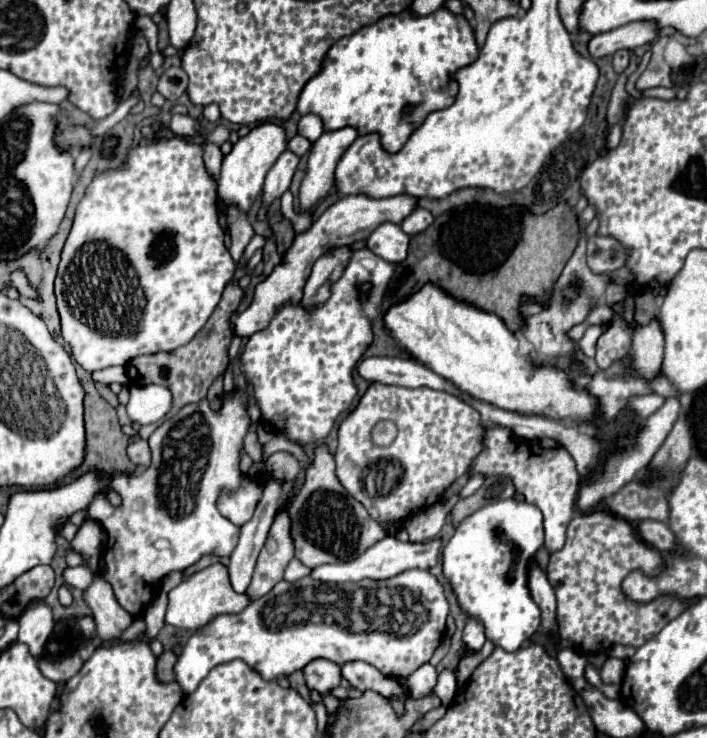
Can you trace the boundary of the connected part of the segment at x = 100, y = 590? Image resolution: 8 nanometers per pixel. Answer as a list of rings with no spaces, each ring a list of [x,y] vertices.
[[[96,574],[90,586],[82,592],[82,598],[94,614],[98,636],[104,640],[120,636],[134,620],[132,614],[118,604],[112,586],[100,574]]]

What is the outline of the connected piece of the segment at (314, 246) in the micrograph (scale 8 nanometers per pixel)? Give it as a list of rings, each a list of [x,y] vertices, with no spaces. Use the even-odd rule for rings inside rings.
[[[356,194],[356,196],[344,196],[340,198],[336,204],[332,204],[318,220],[314,220],[314,224],[310,226],[308,232],[296,236],[292,248],[286,252],[282,264],[278,264],[274,268],[274,272],[256,286],[256,292],[254,292],[254,300],[252,304],[248,306],[248,310],[244,310],[242,314],[236,314],[236,318],[232,320],[234,322],[234,332],[238,336],[250,336],[262,328],[266,328],[266,324],[272,320],[274,312],[286,304],[286,302],[292,302],[292,304],[298,304],[302,300],[302,290],[304,290],[304,284],[312,272],[312,266],[314,262],[334,250],[334,248],[342,248],[342,246],[350,246],[358,240],[366,240],[370,236],[370,232],[374,232],[376,226],[380,226],[382,222],[394,222],[394,224],[400,224],[412,210],[416,208],[416,198],[412,196],[406,196],[406,194],[400,194],[400,196],[390,196],[390,198],[368,198],[364,194]]]

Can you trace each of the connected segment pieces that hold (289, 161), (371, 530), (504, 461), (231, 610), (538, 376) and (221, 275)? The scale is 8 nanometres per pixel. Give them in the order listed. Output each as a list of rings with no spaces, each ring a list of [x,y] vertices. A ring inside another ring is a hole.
[[[290,150],[282,152],[280,158],[274,162],[274,166],[270,168],[270,172],[266,174],[264,180],[264,190],[262,190],[262,206],[258,210],[258,220],[264,220],[268,214],[268,208],[274,200],[278,200],[290,186],[294,170],[298,166],[298,156]]]
[[[326,446],[316,448],[316,458],[306,468],[306,484],[290,504],[290,536],[294,540],[294,556],[308,568],[322,564],[348,562],[366,552],[372,544],[382,540],[386,532],[366,512],[366,508],[354,500],[336,478],[336,464]]]
[[[488,428],[484,450],[472,462],[472,474],[478,474],[478,472],[482,472],[486,476],[506,476],[506,478],[512,478],[512,482],[516,486],[516,492],[522,494],[526,502],[536,504],[542,510],[542,514],[544,514],[546,550],[552,554],[552,552],[558,552],[564,546],[566,526],[568,526],[568,522],[574,516],[574,502],[576,502],[576,496],[578,496],[578,490],[580,490],[580,480],[582,480],[582,476],[576,470],[576,464],[574,464],[572,456],[566,452],[566,448],[544,450],[544,448],[540,448],[538,440],[518,442],[508,428]]]
[[[212,564],[188,578],[184,578],[176,588],[172,588],[168,592],[168,608],[166,608],[166,616],[164,622],[180,628],[180,630],[200,630],[202,626],[206,626],[214,616],[220,614],[238,614],[242,612],[246,606],[250,604],[246,594],[236,594],[230,588],[230,580],[228,580],[228,570],[226,566]]]
[[[426,284],[422,290],[412,294],[412,298],[408,298],[406,302],[392,306],[384,316],[384,326],[388,334],[418,362],[432,368],[438,376],[450,380],[462,392],[478,400],[484,400],[488,404],[494,404],[504,410],[512,410],[512,412],[544,414],[554,420],[574,418],[578,422],[590,422],[596,416],[596,398],[590,396],[586,390],[574,390],[572,382],[562,370],[556,370],[550,366],[540,366],[540,368],[532,366],[526,360],[526,356],[518,352],[518,340],[496,314],[488,314],[466,302],[458,302],[456,298],[448,296],[434,284]]]
[[[172,136],[168,140],[158,140],[146,146],[136,146],[128,150],[128,158],[120,168],[98,172],[90,186],[86,188],[84,198],[76,208],[76,218],[70,230],[70,236],[62,250],[62,262],[58,268],[56,278],[56,298],[58,298],[58,312],[62,322],[62,338],[70,344],[74,360],[86,370],[96,372],[108,366],[124,366],[132,358],[140,354],[156,354],[162,350],[174,350],[184,346],[192,340],[192,336],[206,324],[210,314],[214,312],[216,304],[220,302],[224,286],[234,276],[236,264],[230,252],[224,248],[224,230],[218,222],[218,208],[216,205],[217,182],[208,174],[202,158],[202,146],[192,144],[186,136]]]

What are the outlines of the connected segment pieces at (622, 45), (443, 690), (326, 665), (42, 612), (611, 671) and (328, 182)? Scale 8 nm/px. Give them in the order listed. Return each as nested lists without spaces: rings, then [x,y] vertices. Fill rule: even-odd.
[[[654,20],[632,22],[632,24],[620,26],[616,30],[596,34],[590,40],[588,50],[594,58],[602,58],[602,56],[614,54],[618,50],[634,50],[638,46],[652,44],[658,38],[658,32],[660,32],[660,28],[658,28],[658,24],[654,24]]]
[[[442,670],[438,674],[438,682],[434,686],[434,692],[440,696],[442,704],[444,706],[450,706],[452,704],[452,698],[454,698],[454,692],[456,692],[456,670]]]
[[[312,660],[302,668],[306,686],[316,690],[318,694],[328,694],[332,688],[340,684],[340,666],[330,660]]]
[[[40,602],[34,608],[28,608],[20,620],[20,630],[18,630],[18,642],[28,646],[28,652],[34,658],[40,658],[46,650],[46,640],[50,640],[54,632],[54,620],[52,620],[52,610]]]
[[[608,658],[600,668],[600,678],[604,684],[620,684],[624,676],[624,660]]]
[[[342,128],[324,132],[310,148],[308,172],[300,186],[300,212],[308,212],[320,198],[324,198],[334,186],[334,170],[338,160],[356,140],[354,128]]]

